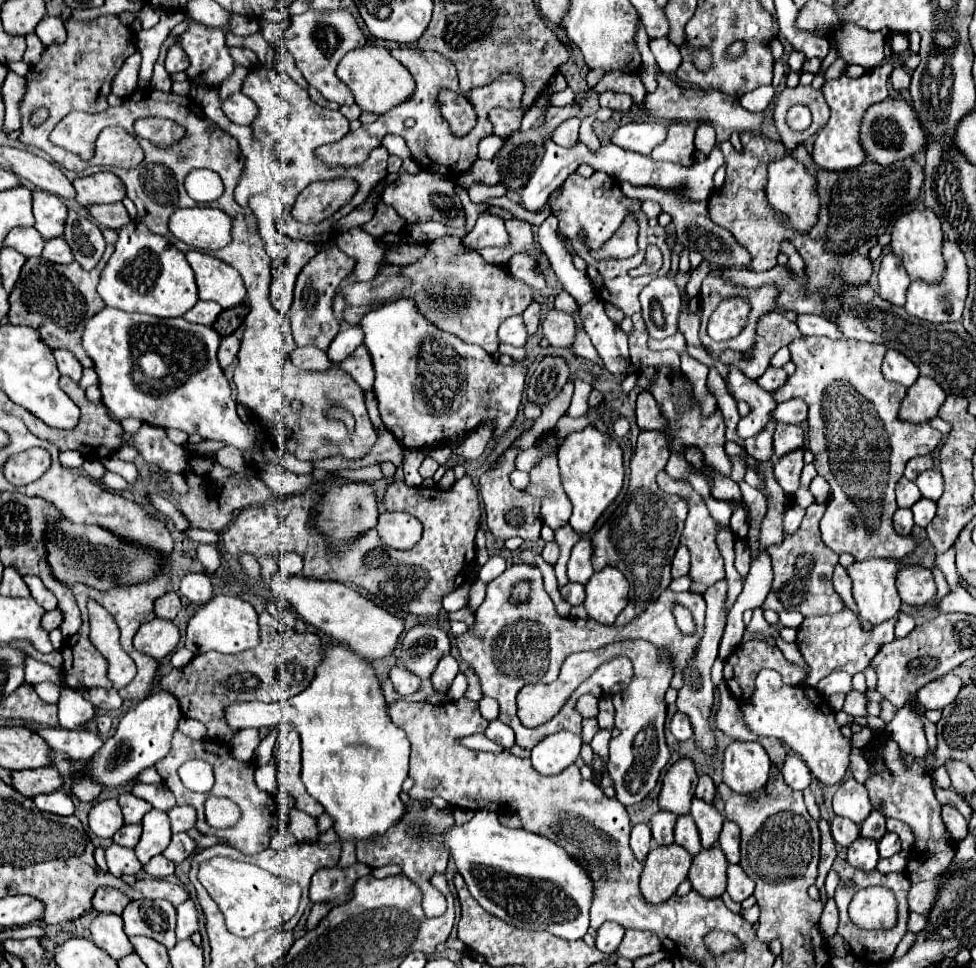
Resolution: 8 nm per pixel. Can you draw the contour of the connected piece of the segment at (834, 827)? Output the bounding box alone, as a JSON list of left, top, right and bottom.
[831,816,859,848]

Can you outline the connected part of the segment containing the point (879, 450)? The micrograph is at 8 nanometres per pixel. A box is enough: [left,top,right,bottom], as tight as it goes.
[773,336,941,560]

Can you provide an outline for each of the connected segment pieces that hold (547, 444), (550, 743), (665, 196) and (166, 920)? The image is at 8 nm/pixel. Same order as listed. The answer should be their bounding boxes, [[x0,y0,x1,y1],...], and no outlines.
[[523,430,571,530],[531,732,581,774],[621,184,751,268],[123,900,177,948]]

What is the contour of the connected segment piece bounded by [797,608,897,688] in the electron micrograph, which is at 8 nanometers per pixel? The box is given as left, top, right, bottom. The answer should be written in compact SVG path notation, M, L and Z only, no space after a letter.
M843 608L839 614L833 614L833 616L805 618L801 626L797 628L797 646L803 658L807 660L807 664L811 666L811 676L807 684L815 688L817 682L831 672L847 672L847 674L863 672L873 660L873 656L879 652L879 648L885 642L891 642L895 638L893 634L895 620L897 616L883 624L877 624L871 632L865 632L861 630L857 616L849 608Z

